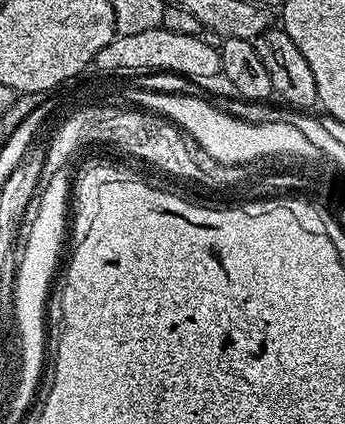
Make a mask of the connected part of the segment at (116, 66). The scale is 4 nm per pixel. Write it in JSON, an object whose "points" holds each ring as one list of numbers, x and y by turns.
{"points":[[163,26,154,27,153,29,145,29,145,33,129,33,128,35,116,34,113,41,109,41,109,45,105,45,105,49,101,49,101,53,97,53,95,62,99,73,103,75,136,75,142,77,150,75,156,71,171,71,175,75,184,75,185,78,192,81,204,81,203,79,211,79,214,75,220,74,219,53,213,46,210,47,206,43,206,38,198,35,186,35,185,33,169,33,169,29]]}

